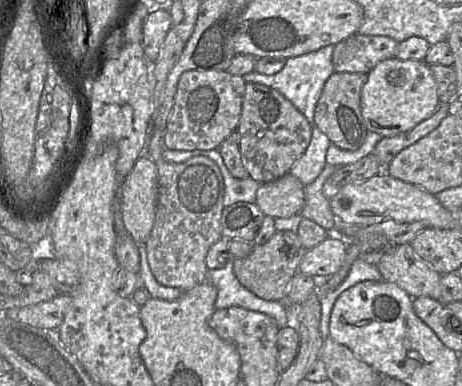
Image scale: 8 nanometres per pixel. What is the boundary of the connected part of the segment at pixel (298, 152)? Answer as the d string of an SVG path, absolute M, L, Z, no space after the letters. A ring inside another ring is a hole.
M245 83L240 120L236 129L243 164L249 177L263 184L287 174L306 151L312 126L306 117L281 93L268 86Z

